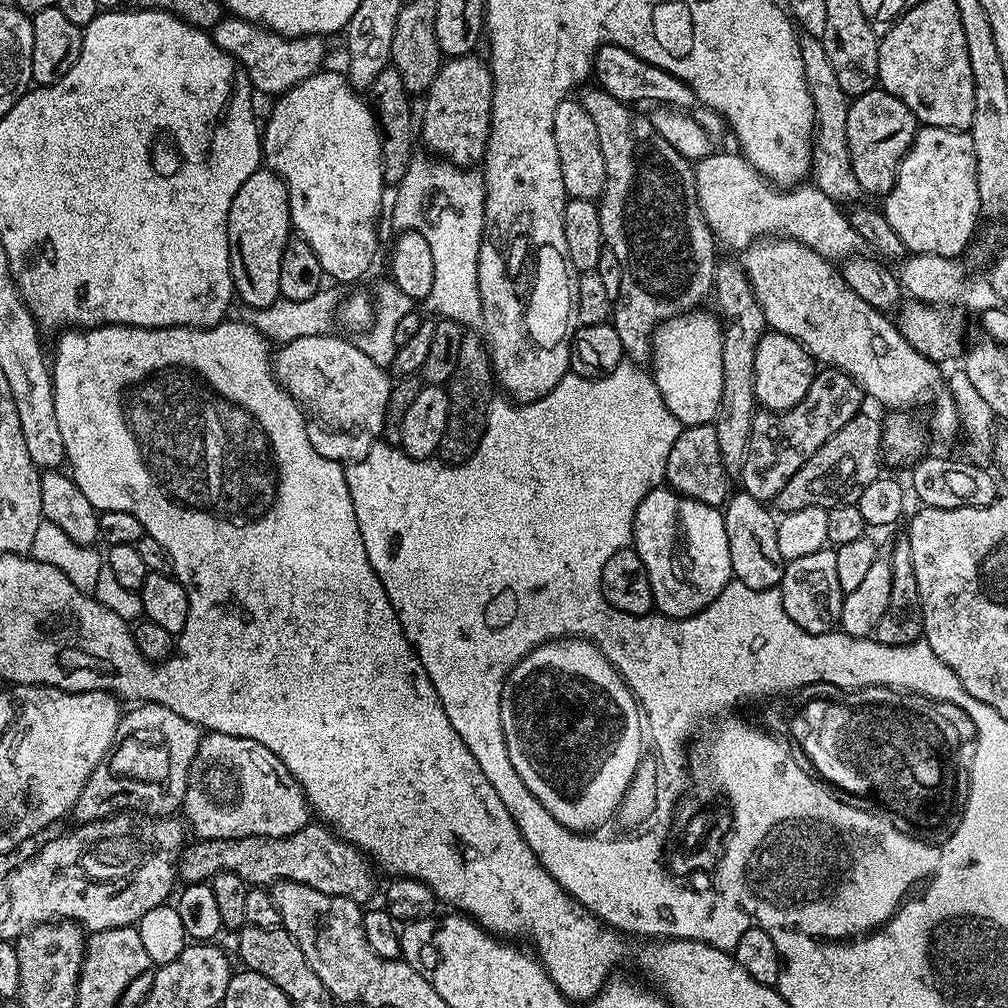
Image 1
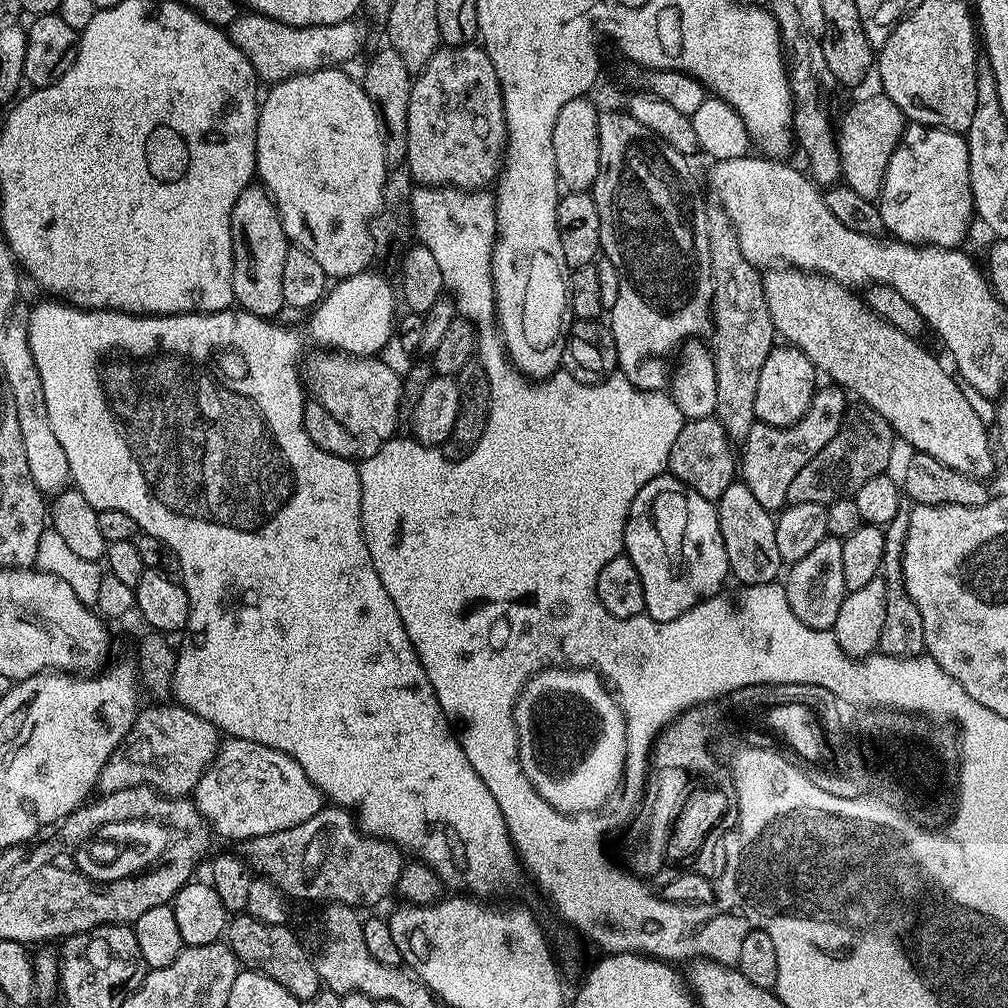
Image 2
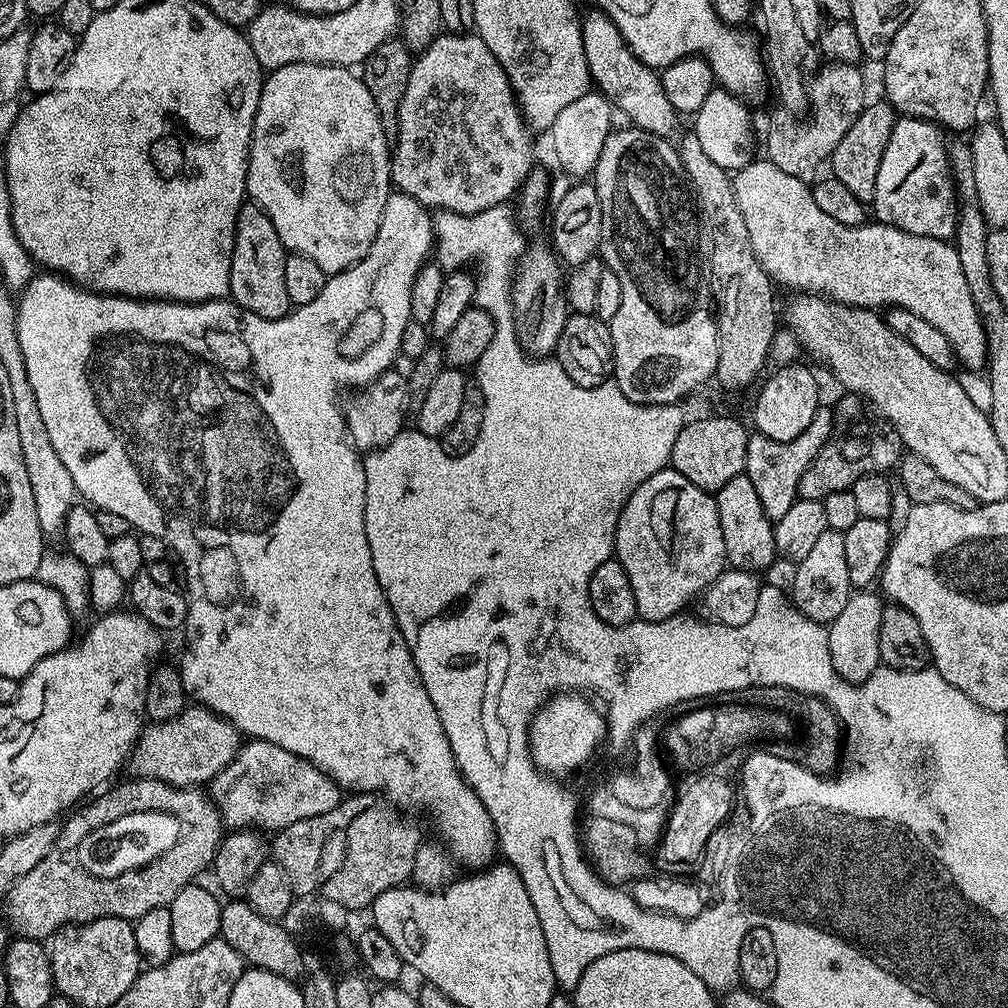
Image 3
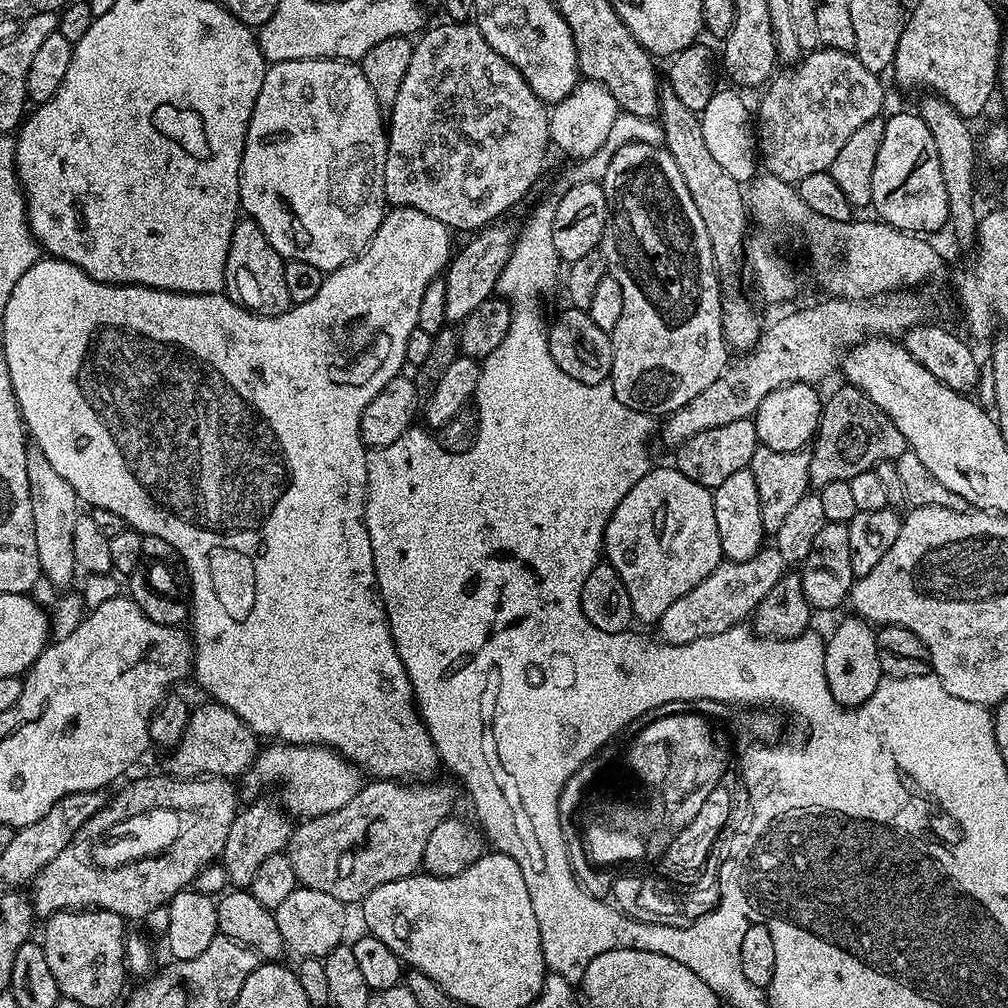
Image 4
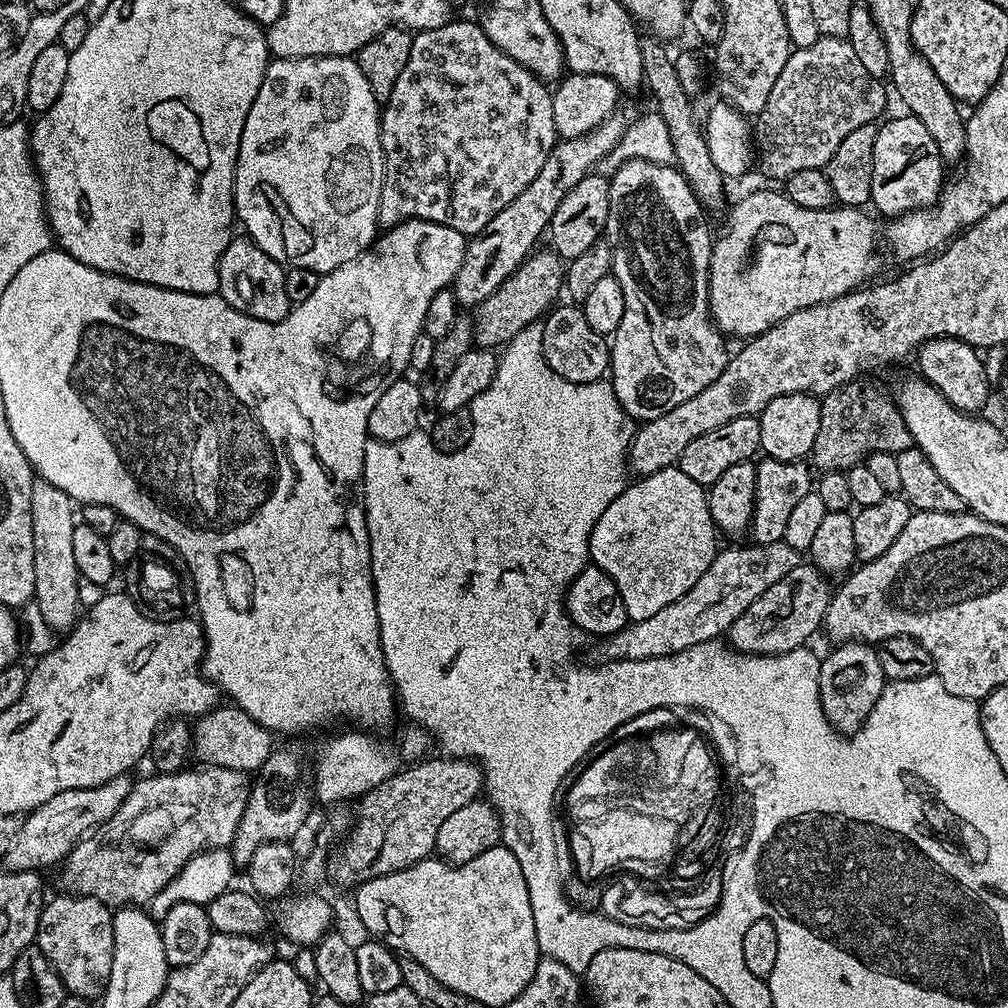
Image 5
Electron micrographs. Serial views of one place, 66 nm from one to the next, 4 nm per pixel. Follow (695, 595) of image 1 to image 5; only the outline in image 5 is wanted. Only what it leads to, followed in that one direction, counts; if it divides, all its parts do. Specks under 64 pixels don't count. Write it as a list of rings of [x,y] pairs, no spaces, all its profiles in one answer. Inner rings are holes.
[[[673,466],[658,470],[649,476],[633,479],[628,487],[622,490],[622,494],[618,494],[618,498],[614,498],[614,502],[610,502],[610,506],[606,506],[606,511],[602,513],[602,518],[598,518],[598,522],[590,534],[588,555],[595,567],[610,574],[614,586],[618,586],[618,594],[622,594],[622,602],[626,606],[629,621],[635,622],[651,618],[653,614],[658,614],[658,610],[666,610],[666,606],[670,606],[670,602],[678,602],[678,598],[682,598],[682,594],[686,594],[686,590],[690,590],[690,586],[694,586],[694,582],[698,582],[698,578],[702,578],[702,574],[706,574],[706,570],[710,570],[710,562],[714,562],[718,551],[716,536],[718,537],[718,529],[712,521],[705,485],[694,482],[694,478],[689,478],[687,474],[682,474],[679,466]]]

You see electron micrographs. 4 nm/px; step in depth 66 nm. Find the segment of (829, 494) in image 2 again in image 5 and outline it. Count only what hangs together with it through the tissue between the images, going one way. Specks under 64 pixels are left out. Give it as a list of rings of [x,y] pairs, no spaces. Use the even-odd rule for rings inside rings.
[[[857,378],[827,392],[820,400],[818,438],[814,438],[810,460],[820,467],[821,473],[847,472],[855,464],[867,461],[871,452],[895,454],[910,447],[913,447],[912,435],[900,408],[878,385]]]

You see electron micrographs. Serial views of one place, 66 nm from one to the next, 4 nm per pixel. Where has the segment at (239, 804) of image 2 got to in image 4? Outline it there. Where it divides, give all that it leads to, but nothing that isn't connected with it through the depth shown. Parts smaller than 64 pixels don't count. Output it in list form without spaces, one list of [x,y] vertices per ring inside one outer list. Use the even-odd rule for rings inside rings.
[[[272,742],[269,745],[269,748],[261,747],[257,751],[256,761],[248,769],[246,780],[256,788],[262,787],[263,784],[280,784],[279,799],[289,817],[311,818],[342,810],[342,806],[346,806],[346,802],[350,802],[350,798],[360,792],[361,769],[351,764],[339,752],[333,752],[331,748],[323,746],[306,744]]]

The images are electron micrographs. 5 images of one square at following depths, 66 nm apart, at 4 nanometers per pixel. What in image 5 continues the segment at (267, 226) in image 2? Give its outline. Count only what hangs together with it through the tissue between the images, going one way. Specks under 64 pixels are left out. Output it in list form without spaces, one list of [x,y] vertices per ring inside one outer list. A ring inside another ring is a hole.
[[[233,235],[232,241],[226,246],[226,250],[220,259],[220,291],[218,295],[234,310],[245,312],[259,320],[265,320],[273,324],[286,314],[291,312],[294,305],[290,298],[286,298],[285,265],[279,264],[266,250],[262,250],[248,239],[247,235]]]

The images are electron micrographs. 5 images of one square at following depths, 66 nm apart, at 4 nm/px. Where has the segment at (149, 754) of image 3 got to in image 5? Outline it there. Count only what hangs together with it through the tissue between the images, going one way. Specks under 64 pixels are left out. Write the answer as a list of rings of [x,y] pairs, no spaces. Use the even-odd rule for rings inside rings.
[[[217,706],[211,712],[205,712],[199,717],[194,724],[194,756],[195,759],[201,760],[201,765],[211,766],[214,768],[225,768],[226,770],[238,770],[239,772],[247,772],[255,774],[266,762],[266,758],[270,758],[270,754],[274,750],[273,733],[267,728],[262,727],[258,722],[254,722],[254,718],[250,718],[250,714],[246,714],[241,708],[235,706]]]

